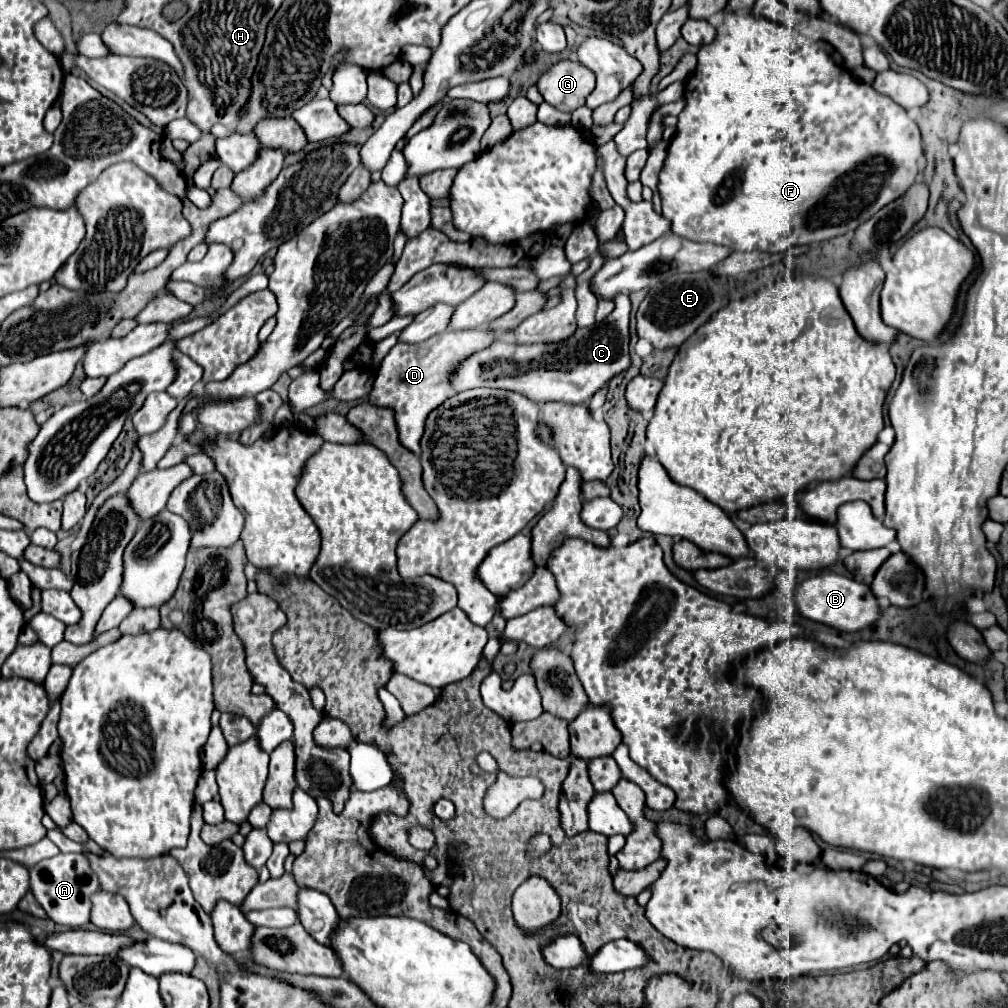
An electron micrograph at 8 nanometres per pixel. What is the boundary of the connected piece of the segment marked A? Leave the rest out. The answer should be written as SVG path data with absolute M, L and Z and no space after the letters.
M60 853L52 859L44 859L30 867L30 889L38 903L46 909L54 923L68 927L82 927L90 921L90 895L100 887L96 873L90 869L88 859L82 853Z

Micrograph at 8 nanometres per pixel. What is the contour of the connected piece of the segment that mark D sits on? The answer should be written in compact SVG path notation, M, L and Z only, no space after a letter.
M470 329L470 331L444 331L428 341L418 345L396 343L390 353L384 357L382 367L378 369L374 387L368 399L374 405L388 405L396 411L396 425L400 443L412 453L420 453L420 437L424 433L424 421L432 409L442 405L456 391L450 387L450 371L454 365L468 355L486 349L496 339L496 333L490 329Z

